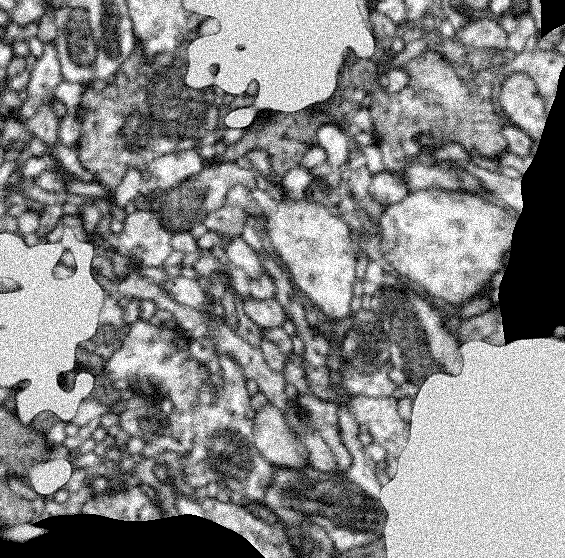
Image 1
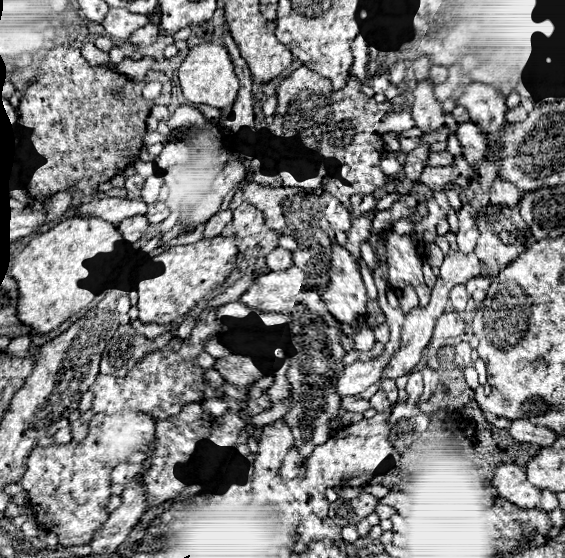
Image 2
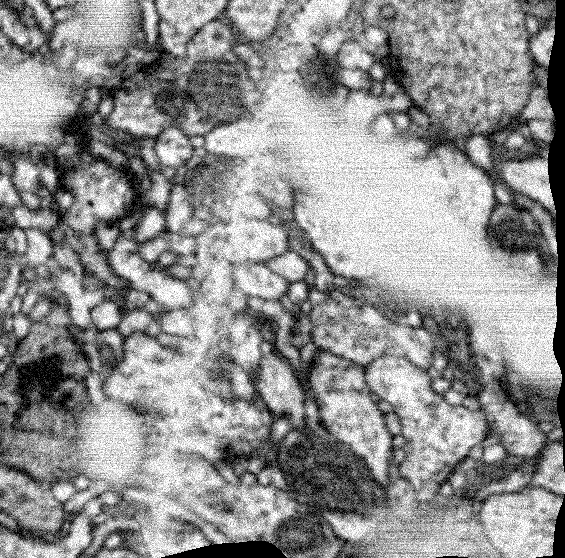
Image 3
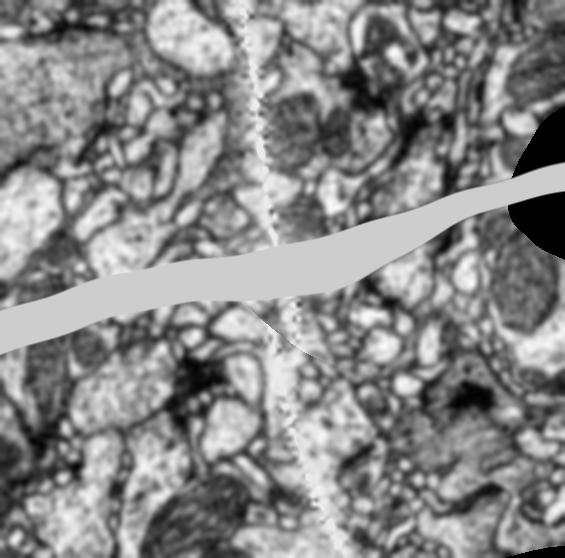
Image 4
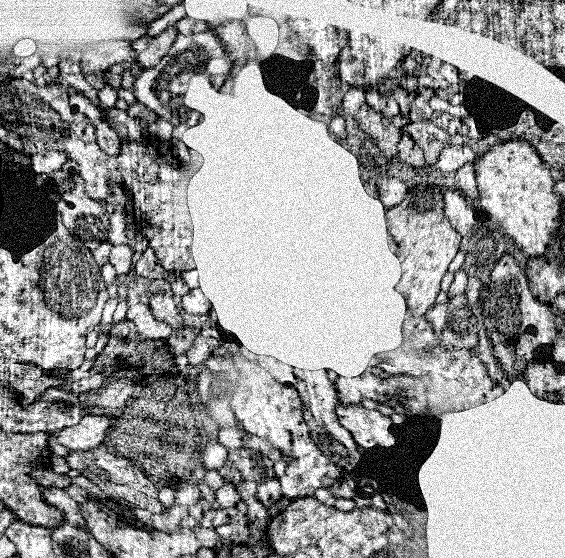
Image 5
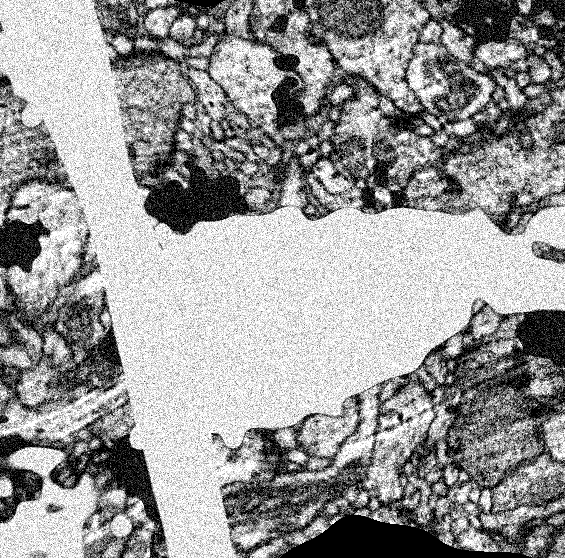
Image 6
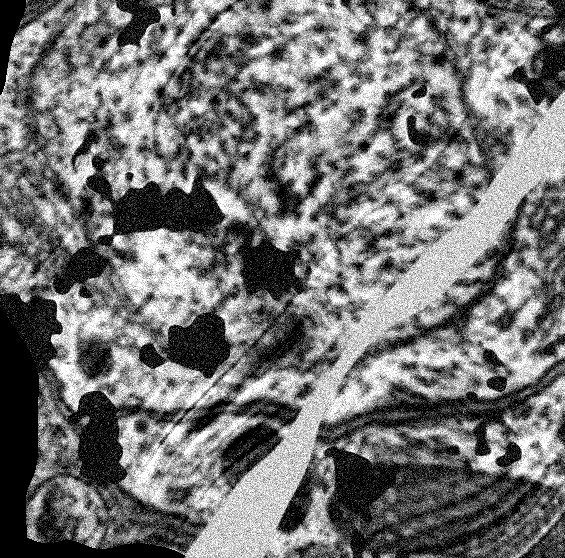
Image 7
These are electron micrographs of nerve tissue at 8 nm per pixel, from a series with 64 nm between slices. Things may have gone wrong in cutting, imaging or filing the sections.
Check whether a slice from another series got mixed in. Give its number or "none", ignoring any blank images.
7

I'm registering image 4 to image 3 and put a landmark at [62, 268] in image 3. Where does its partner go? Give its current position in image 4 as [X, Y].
[447, 302]

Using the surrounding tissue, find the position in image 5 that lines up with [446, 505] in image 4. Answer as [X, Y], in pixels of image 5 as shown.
[154, 519]

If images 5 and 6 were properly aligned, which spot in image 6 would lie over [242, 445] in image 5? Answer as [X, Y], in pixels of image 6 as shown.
[431, 447]

